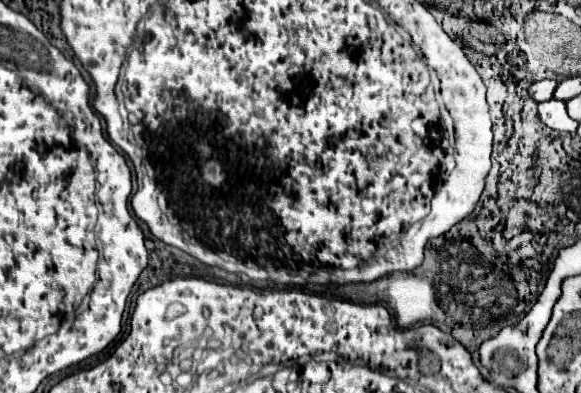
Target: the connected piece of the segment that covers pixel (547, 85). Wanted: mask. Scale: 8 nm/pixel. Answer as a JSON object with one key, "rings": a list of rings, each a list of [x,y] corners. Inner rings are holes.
{"rings":[[[539,80],[529,88],[529,92],[537,102],[545,102],[553,98],[555,88],[557,88],[557,80]]]}

